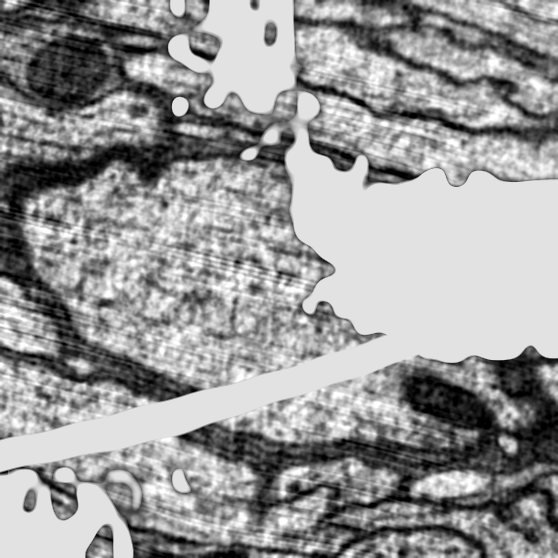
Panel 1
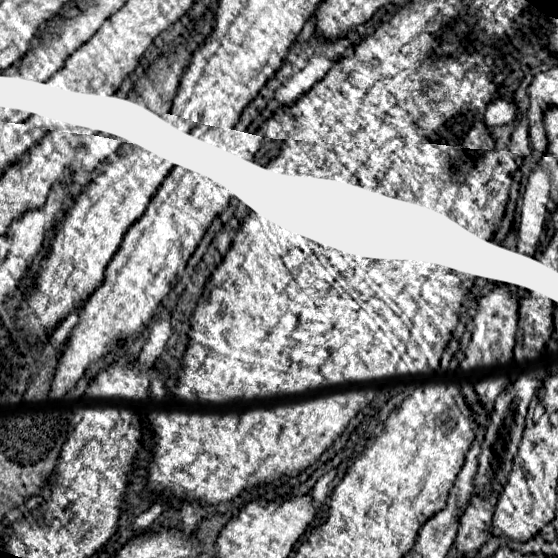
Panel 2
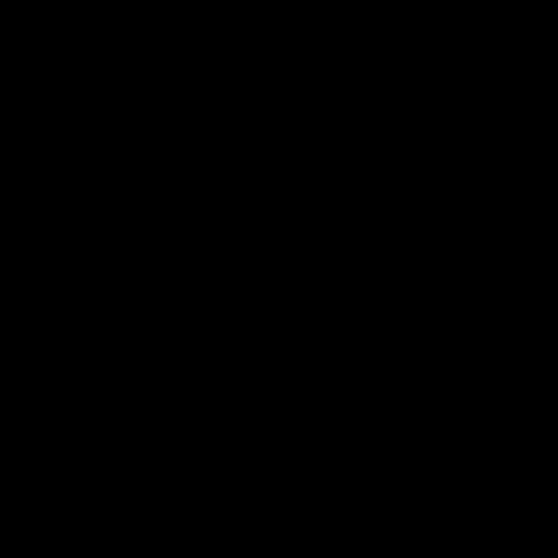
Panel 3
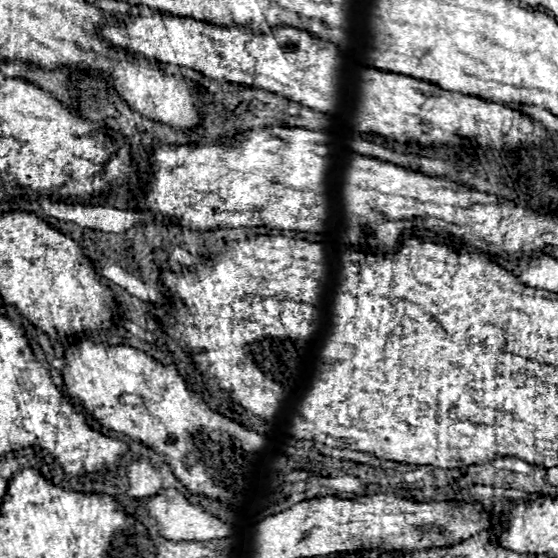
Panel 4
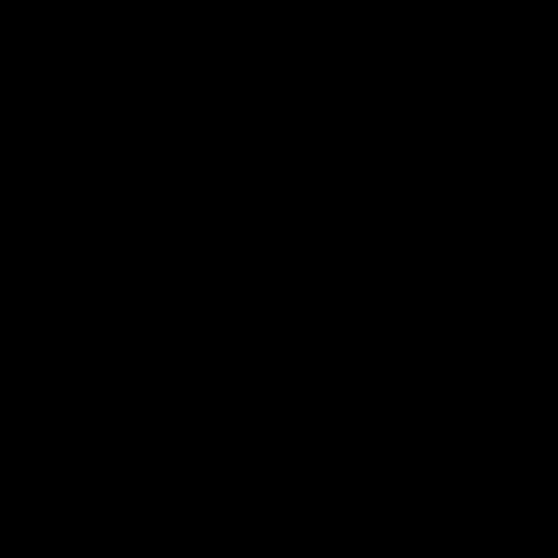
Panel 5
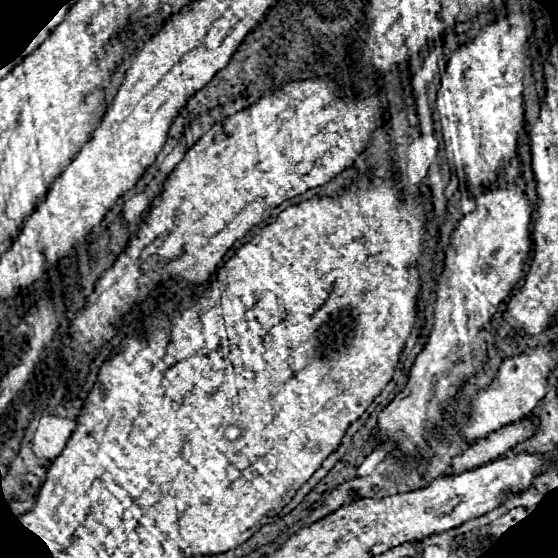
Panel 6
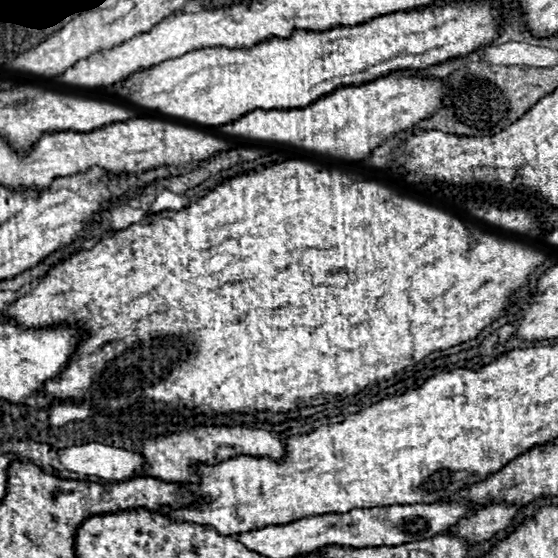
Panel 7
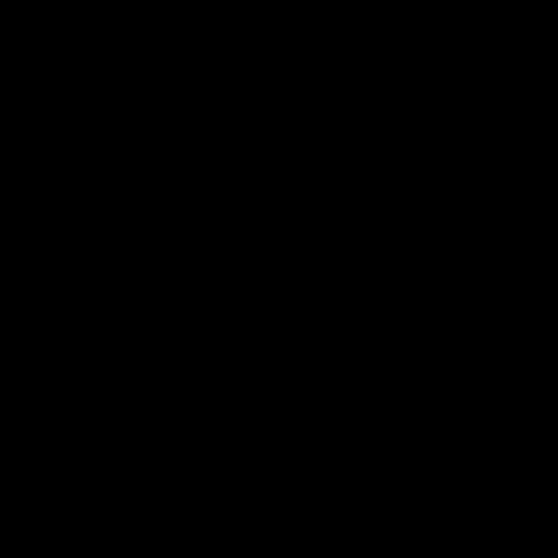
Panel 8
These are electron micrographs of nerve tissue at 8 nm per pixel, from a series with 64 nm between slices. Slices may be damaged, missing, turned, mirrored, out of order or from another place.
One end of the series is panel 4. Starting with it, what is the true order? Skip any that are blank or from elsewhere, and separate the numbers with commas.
4, 6, 2, 1, 7

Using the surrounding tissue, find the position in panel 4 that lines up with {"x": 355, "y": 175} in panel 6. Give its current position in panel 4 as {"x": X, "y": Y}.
{"x": 172, "y": 245}

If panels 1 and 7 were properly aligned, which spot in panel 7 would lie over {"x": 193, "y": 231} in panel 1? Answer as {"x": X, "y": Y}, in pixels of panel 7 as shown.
{"x": 364, "y": 233}

